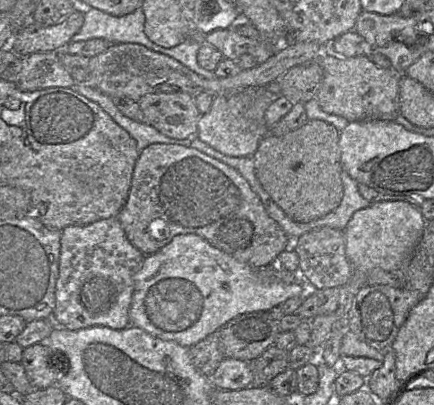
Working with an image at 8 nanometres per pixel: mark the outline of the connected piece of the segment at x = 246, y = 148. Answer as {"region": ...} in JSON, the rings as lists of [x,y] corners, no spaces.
{"region":[[[214,96],[214,101],[210,110],[200,118],[197,137],[222,154],[232,157],[252,157],[255,154],[260,141],[269,134],[269,128],[266,126],[265,122],[265,127],[262,127],[261,130],[249,130],[250,123],[245,118],[242,116],[236,117],[232,114],[232,110],[228,105],[228,97],[229,96]]]}

